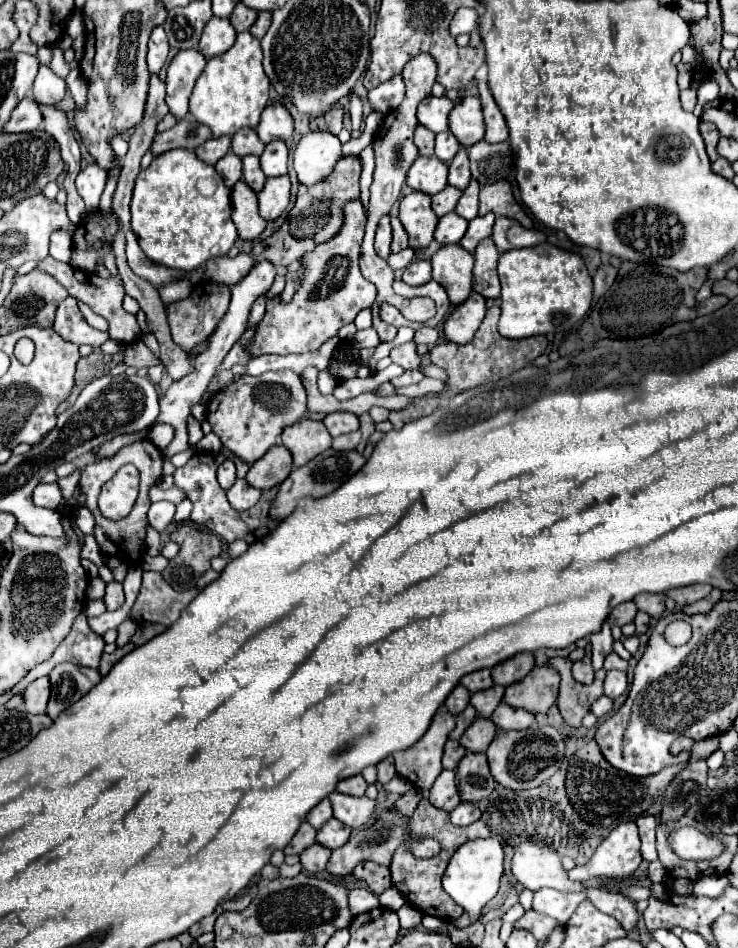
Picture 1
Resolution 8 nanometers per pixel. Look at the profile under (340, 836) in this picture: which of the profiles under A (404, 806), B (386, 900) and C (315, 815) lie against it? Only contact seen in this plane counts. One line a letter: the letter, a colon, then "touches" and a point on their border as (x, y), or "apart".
A: apart
B: apart
C: touches (325, 822)

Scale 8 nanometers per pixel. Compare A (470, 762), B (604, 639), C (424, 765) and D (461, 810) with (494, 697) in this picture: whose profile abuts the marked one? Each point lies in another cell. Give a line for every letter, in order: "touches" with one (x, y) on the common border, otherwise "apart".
A: apart
B: apart
C: apart
D: apart

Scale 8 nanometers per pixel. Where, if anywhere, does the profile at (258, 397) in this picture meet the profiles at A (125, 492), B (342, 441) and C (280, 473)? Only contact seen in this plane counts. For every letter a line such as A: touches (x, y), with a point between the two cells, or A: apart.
A: apart
B: apart
C: touches (264, 453)

